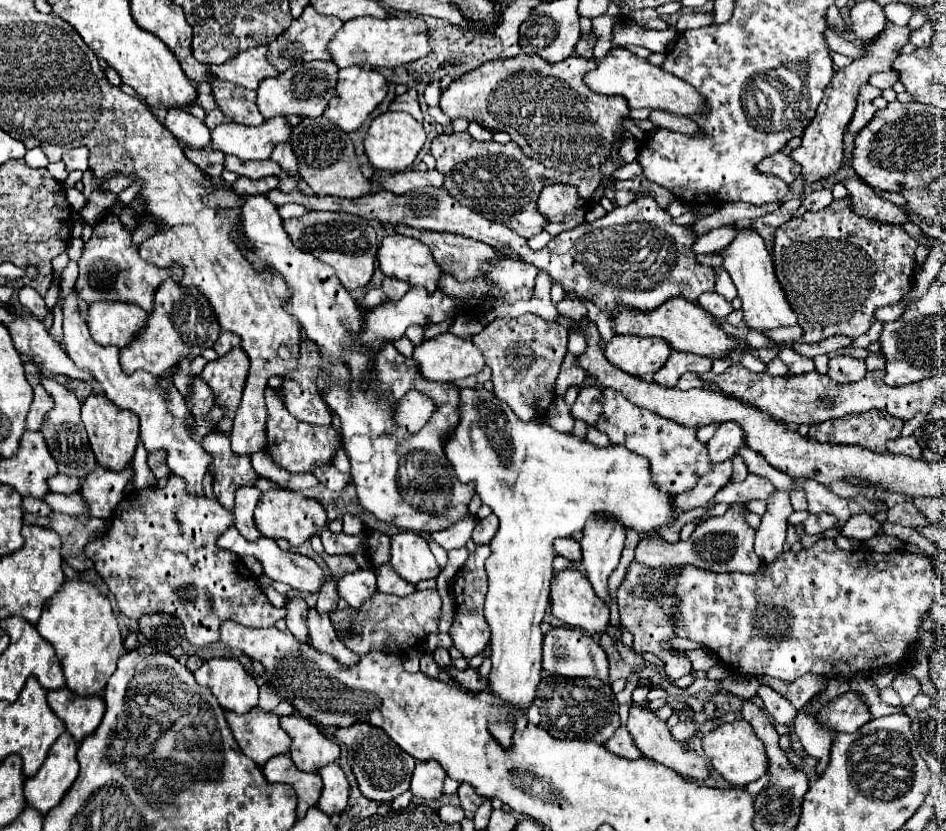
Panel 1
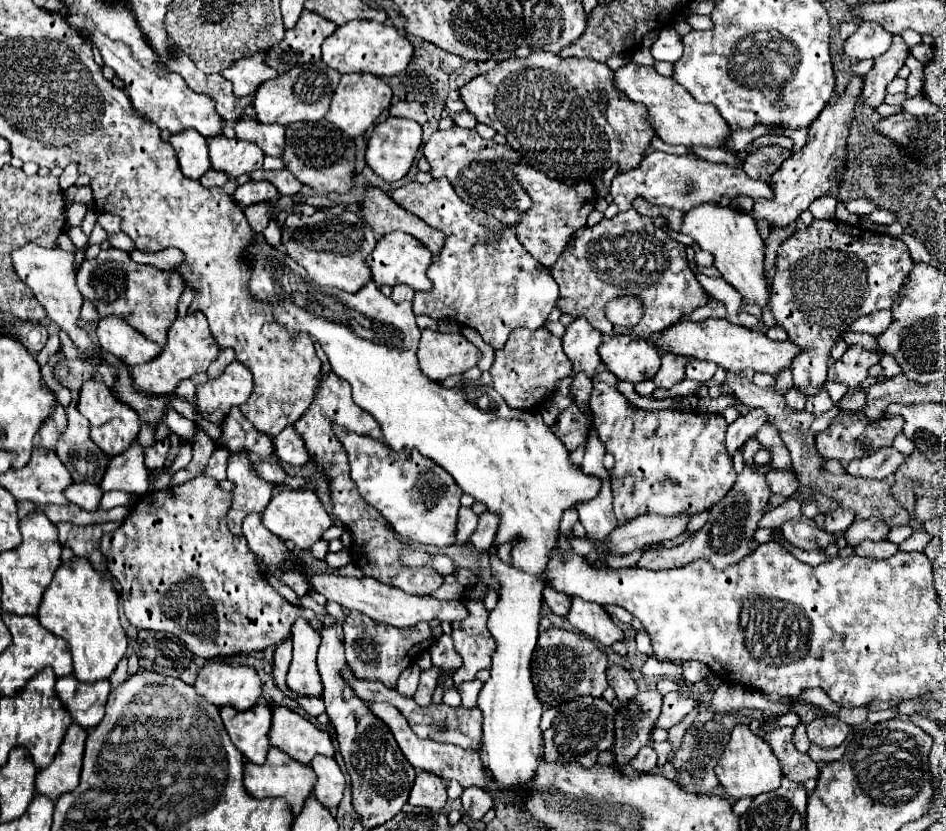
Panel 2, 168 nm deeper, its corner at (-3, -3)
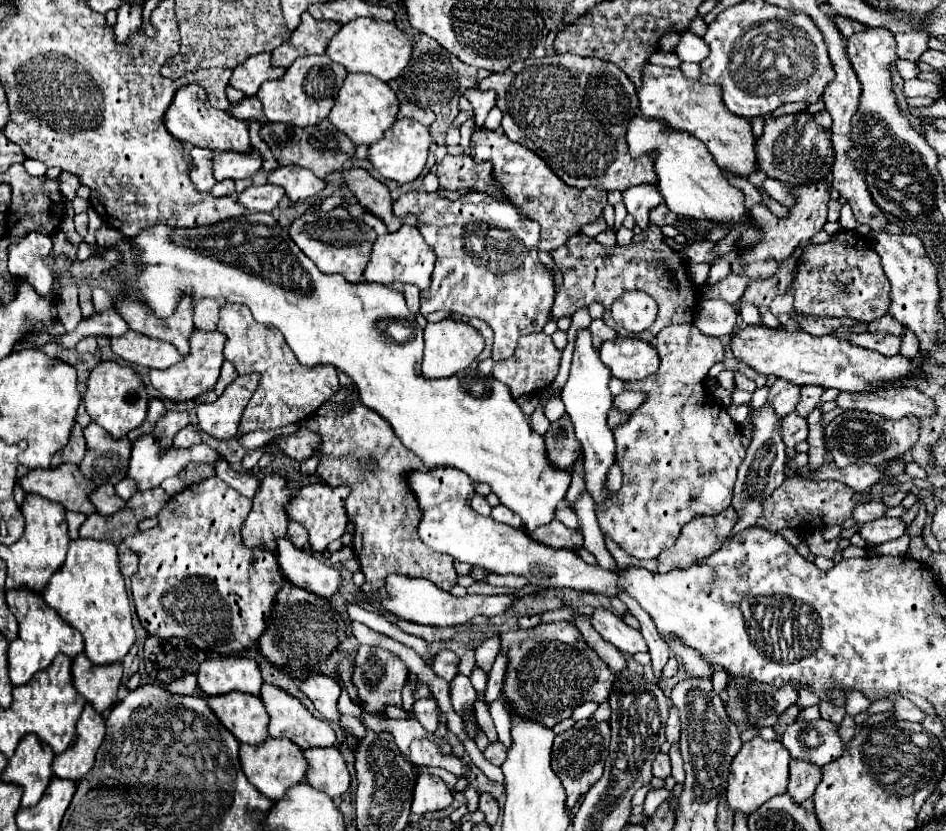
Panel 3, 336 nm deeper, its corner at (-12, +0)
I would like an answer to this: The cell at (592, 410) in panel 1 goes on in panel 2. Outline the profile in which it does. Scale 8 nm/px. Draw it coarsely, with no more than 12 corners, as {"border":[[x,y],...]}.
{"border":[[572,404],[560,414],[552,432],[566,448],[586,442],[592,414]]}

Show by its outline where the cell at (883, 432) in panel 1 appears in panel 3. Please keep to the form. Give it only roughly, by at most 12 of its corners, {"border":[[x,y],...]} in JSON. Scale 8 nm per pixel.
{"border":[[843,411],[825,427],[837,467],[903,457],[919,419]]}

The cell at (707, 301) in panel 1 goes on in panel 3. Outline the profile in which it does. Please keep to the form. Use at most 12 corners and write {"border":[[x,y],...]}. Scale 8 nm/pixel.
{"border":[[721,299],[699,303],[695,327],[711,337],[729,337],[737,311]]}

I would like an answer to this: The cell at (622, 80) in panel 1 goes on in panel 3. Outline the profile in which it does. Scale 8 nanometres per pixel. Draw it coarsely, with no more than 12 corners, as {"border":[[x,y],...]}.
{"border":[[647,65],[641,113],[707,145],[735,177],[757,171],[751,123],[721,87]]}

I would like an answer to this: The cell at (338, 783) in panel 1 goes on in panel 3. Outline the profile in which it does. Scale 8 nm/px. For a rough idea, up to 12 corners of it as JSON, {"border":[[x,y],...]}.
{"border":[[337,747],[307,749],[307,781],[329,797],[349,789]]}

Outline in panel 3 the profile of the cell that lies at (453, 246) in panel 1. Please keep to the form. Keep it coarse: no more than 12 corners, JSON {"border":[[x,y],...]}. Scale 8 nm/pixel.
{"border":[[345,169],[345,185],[389,231],[415,225],[395,217],[387,185],[365,169]]}

